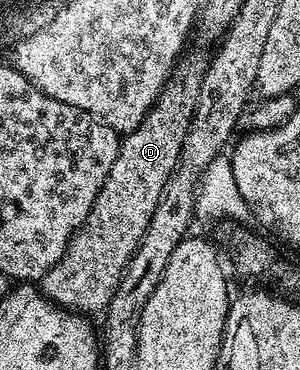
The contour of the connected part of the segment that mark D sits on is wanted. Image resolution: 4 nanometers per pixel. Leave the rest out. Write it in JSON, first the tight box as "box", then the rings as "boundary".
{"box":[38,49,209,313],"boundary":[[[191,49],[185,50],[178,60],[178,66],[175,68],[174,74],[169,78],[168,82],[164,84],[164,88],[160,90],[160,95],[156,98],[155,105],[148,110],[146,117],[138,125],[138,129],[127,132],[127,134],[121,138],[118,157],[114,157],[114,165],[110,165],[110,173],[106,173],[106,181],[102,185],[102,189],[98,193],[98,197],[94,201],[94,205],[90,209],[90,213],[86,217],[86,221],[80,228],[78,228],[78,230],[76,230],[76,234],[73,235],[71,241],[69,241],[66,253],[62,253],[60,260],[58,260],[56,264],[54,264],[53,267],[51,267],[50,270],[48,270],[47,273],[38,280],[40,290],[44,292],[45,297],[47,297],[47,299],[52,303],[56,303],[58,306],[64,307],[67,311],[71,311],[73,313],[89,313],[88,311],[97,311],[97,313],[100,313],[107,308],[109,301],[114,297],[114,293],[122,281],[124,270],[128,268],[128,263],[134,257],[134,253],[138,249],[138,245],[146,233],[146,225],[150,225],[150,217],[154,217],[154,209],[158,209],[158,201],[162,197],[162,193],[166,189],[166,185],[170,181],[170,177],[176,172],[176,167],[180,163],[180,154],[184,148],[186,133],[190,129],[192,118],[196,112],[196,102],[200,96],[200,86],[204,80],[204,74],[208,71],[209,62],[209,52],[191,51]]]}

